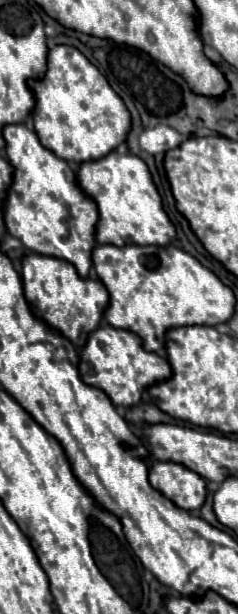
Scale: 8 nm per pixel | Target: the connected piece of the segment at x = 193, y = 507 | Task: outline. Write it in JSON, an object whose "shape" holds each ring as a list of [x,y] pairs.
{"shape":[[[154,461],[150,485],[186,511],[198,511],[206,501],[206,479],[174,461]]]}

